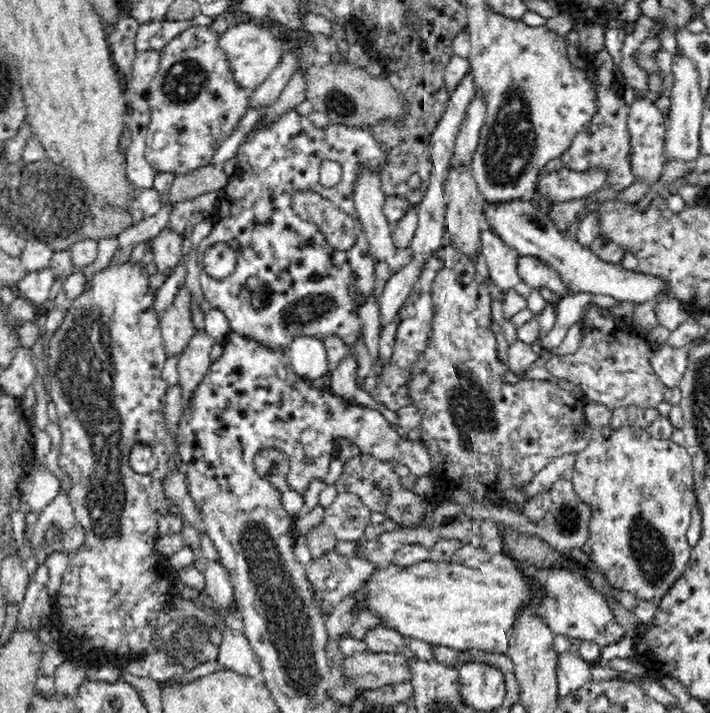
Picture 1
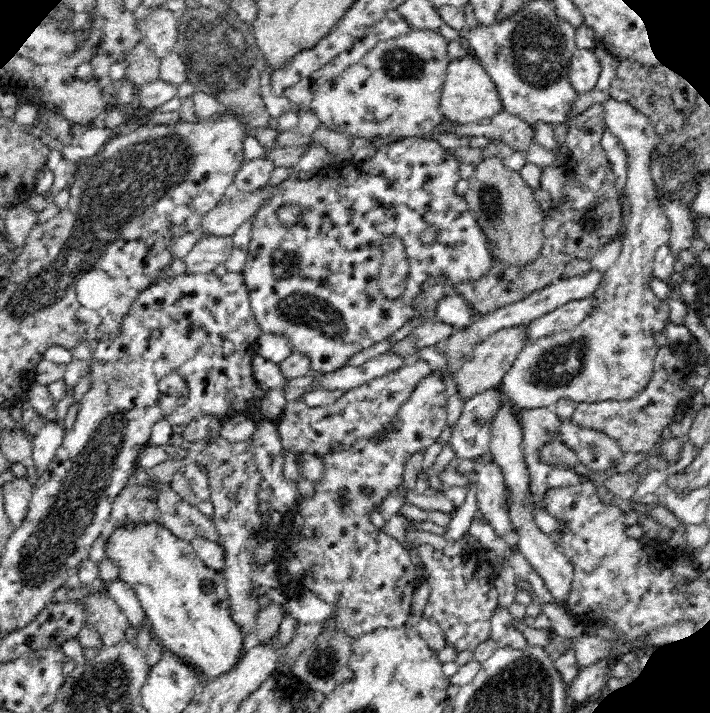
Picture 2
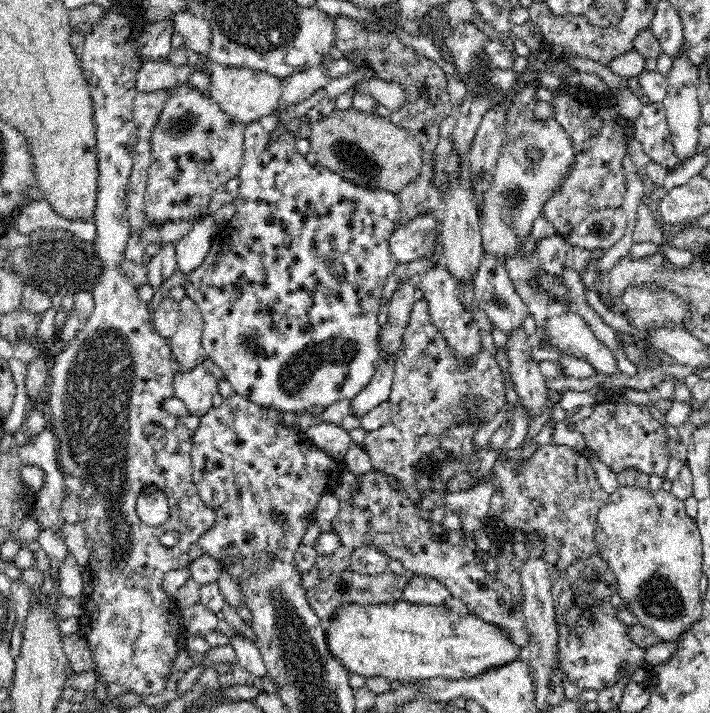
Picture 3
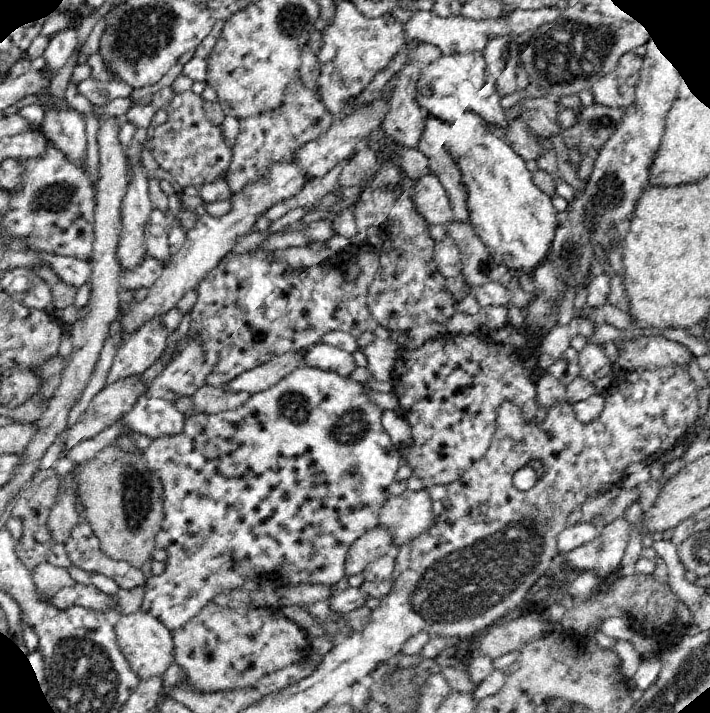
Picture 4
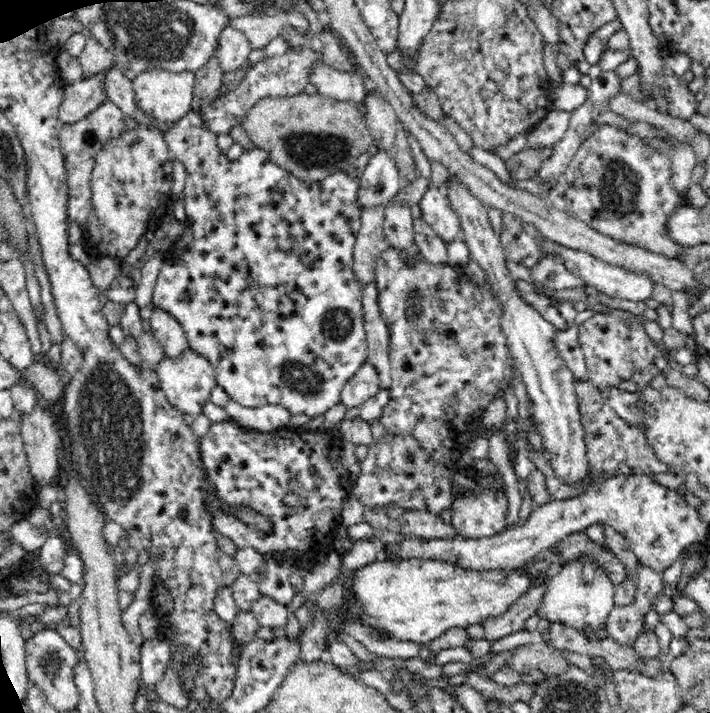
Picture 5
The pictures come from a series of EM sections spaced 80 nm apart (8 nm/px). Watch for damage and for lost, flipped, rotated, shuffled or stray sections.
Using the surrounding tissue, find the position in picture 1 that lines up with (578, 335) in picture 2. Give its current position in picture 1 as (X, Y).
(502, 113)

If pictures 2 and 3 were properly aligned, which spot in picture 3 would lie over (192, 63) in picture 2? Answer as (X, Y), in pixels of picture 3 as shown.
(43, 286)

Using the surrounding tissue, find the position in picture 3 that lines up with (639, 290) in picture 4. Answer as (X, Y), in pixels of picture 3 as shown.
(233, 697)

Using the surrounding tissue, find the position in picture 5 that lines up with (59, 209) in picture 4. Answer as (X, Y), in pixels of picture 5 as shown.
(607, 192)

